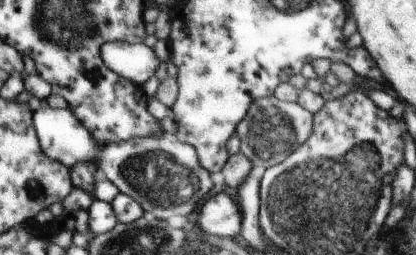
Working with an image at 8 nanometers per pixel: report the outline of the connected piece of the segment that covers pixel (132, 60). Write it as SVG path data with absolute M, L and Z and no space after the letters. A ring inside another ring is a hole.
M108 42L104 44L103 57L105 64L113 73L135 82L136 85L145 83L157 64L151 52L142 45Z

